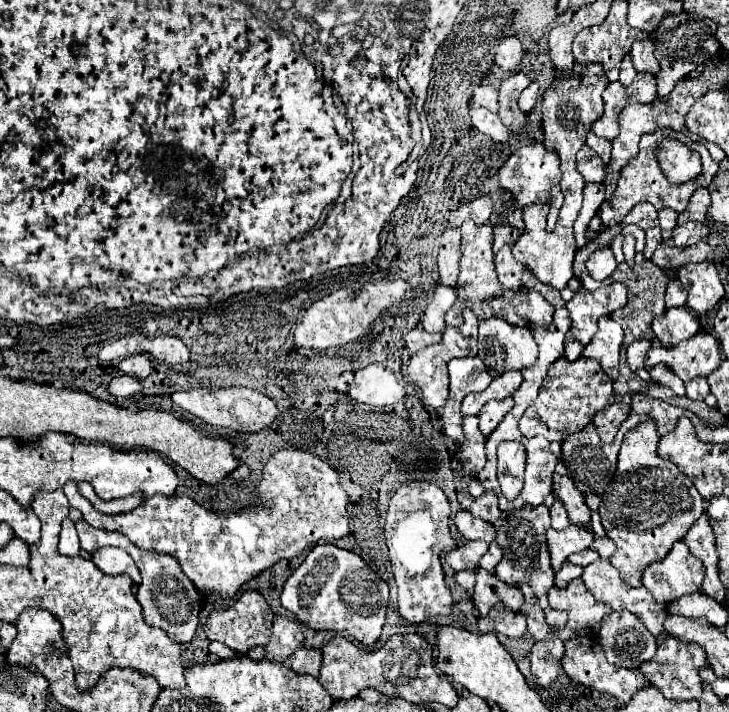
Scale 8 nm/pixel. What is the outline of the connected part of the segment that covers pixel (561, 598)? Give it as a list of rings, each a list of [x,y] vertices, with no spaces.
[[[573,579],[565,588],[552,587],[548,592],[548,600],[552,608],[569,615],[567,625],[563,627],[563,641],[579,635],[597,638],[603,619],[611,613],[607,605],[601,605],[593,599],[581,579]]]

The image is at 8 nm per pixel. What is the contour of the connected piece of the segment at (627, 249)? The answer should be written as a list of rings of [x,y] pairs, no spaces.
[[[625,235],[625,239],[623,239],[623,253],[625,253],[625,261],[629,263],[630,267],[633,267],[635,264],[635,243],[633,235]]]

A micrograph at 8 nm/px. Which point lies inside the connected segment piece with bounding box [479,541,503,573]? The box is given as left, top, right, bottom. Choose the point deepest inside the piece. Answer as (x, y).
(493, 556)

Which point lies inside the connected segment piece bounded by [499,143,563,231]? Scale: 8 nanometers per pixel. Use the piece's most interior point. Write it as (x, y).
(532, 174)

